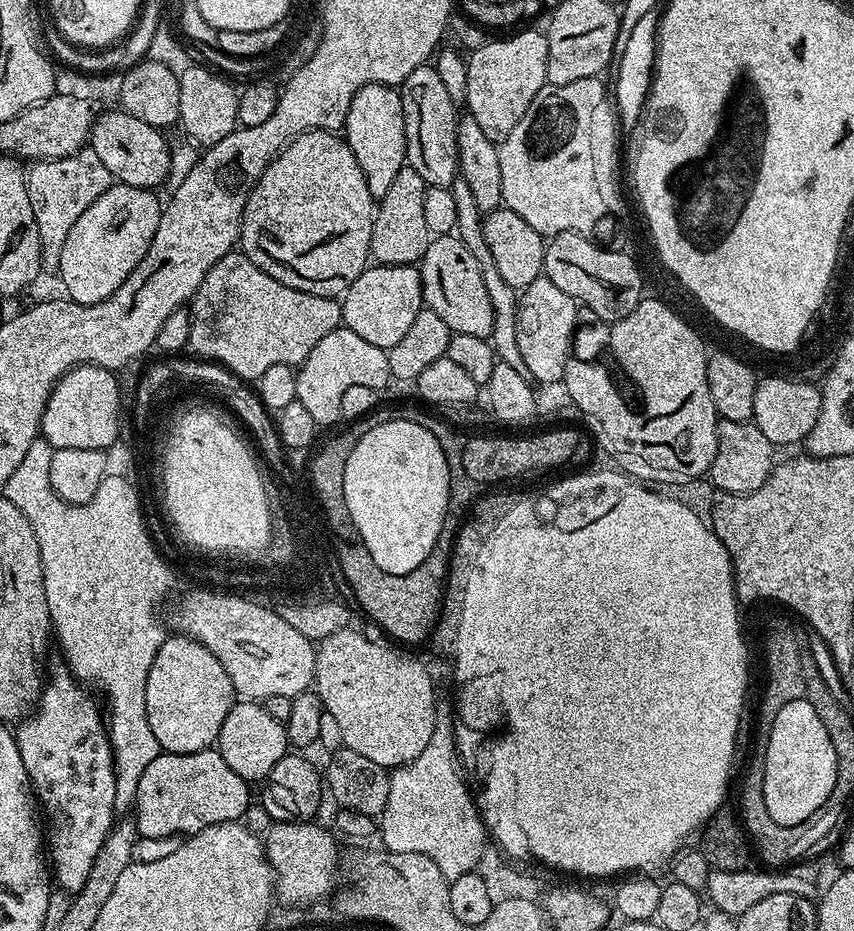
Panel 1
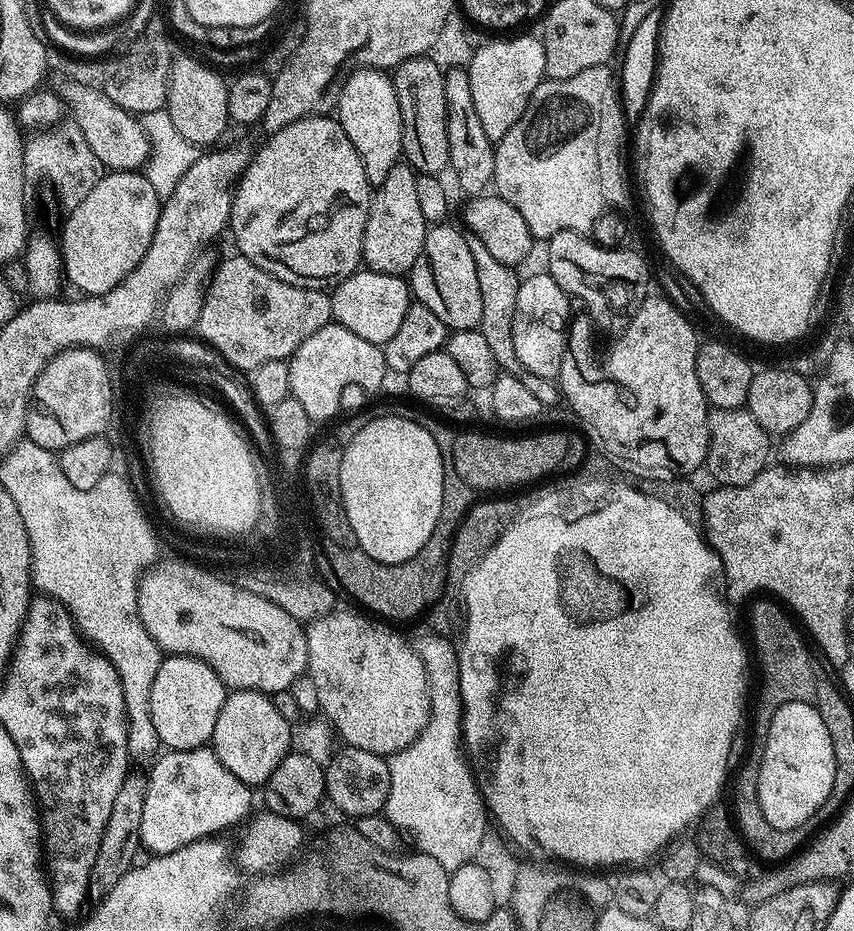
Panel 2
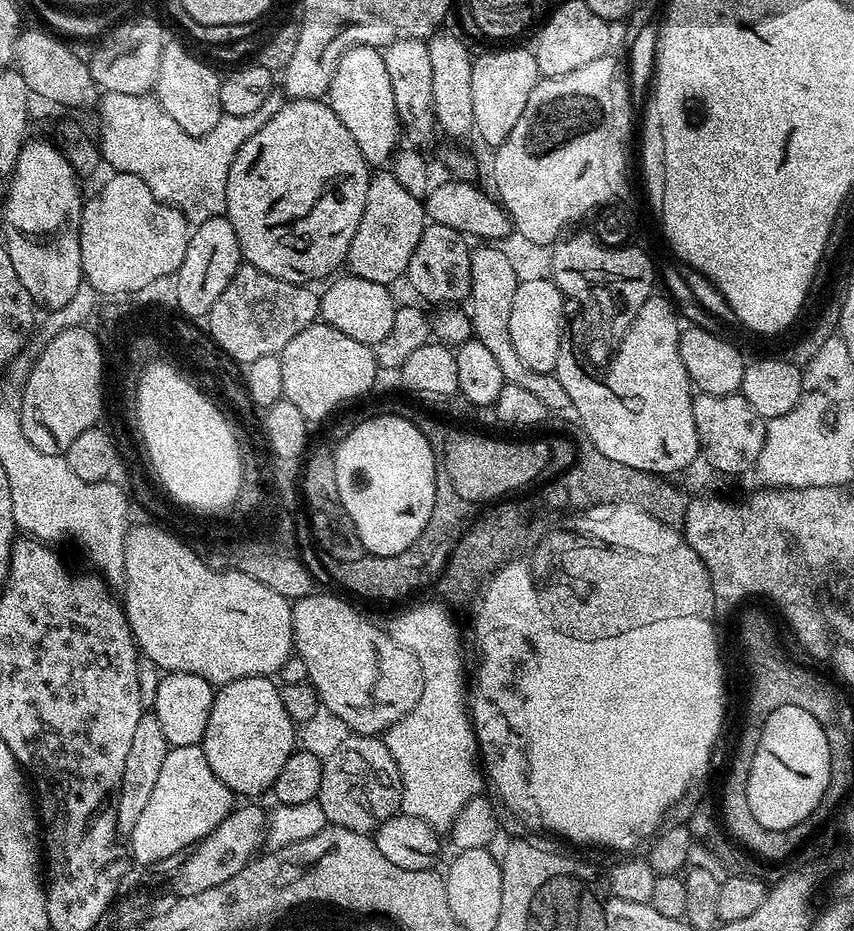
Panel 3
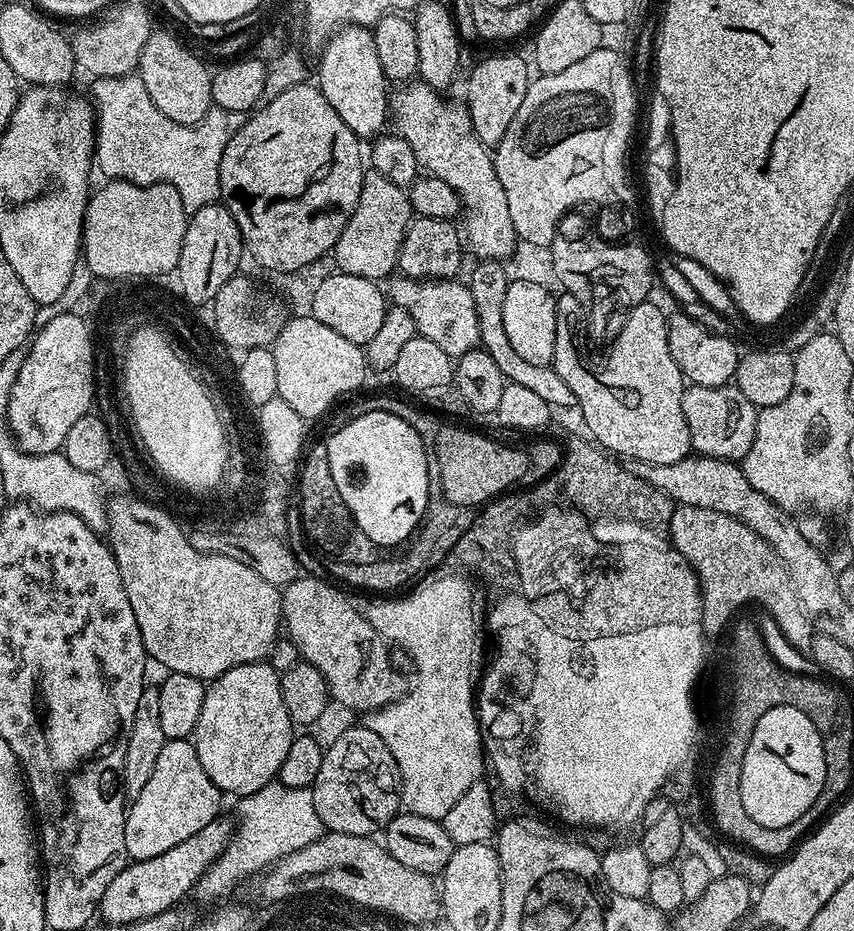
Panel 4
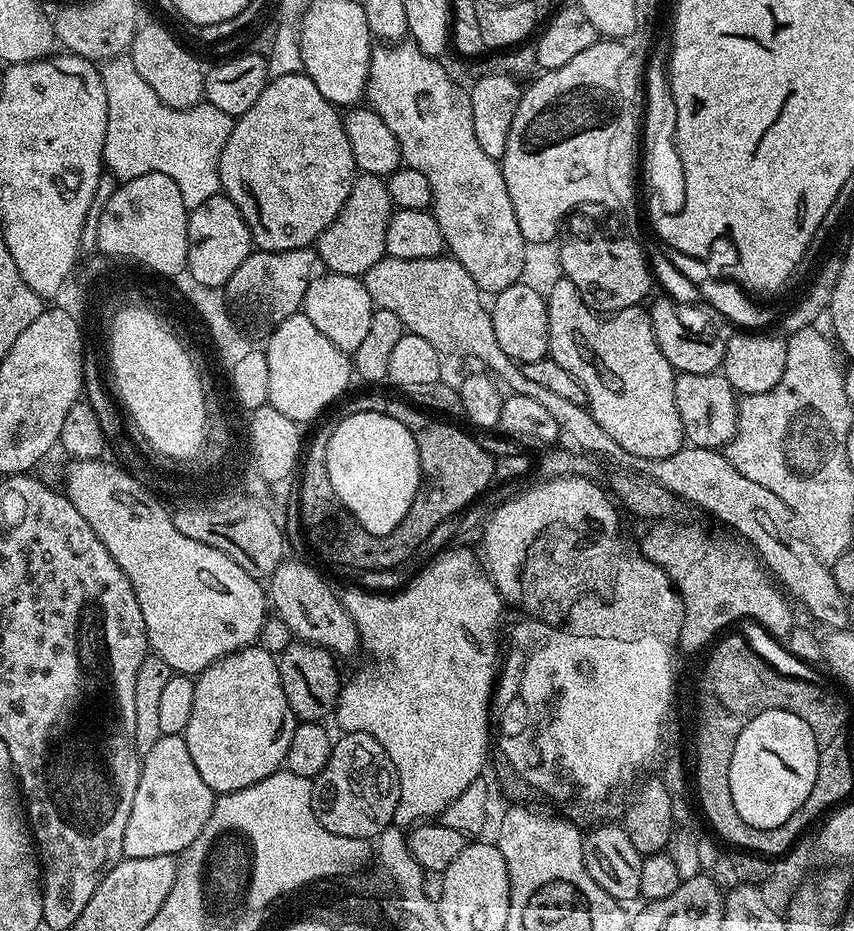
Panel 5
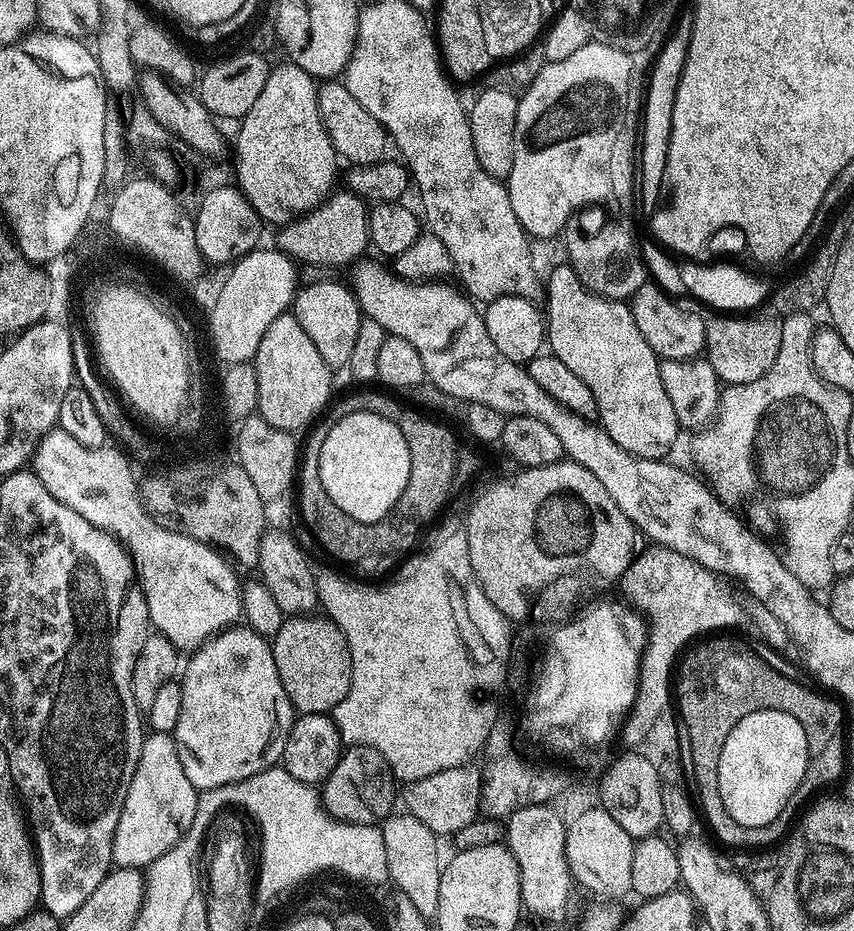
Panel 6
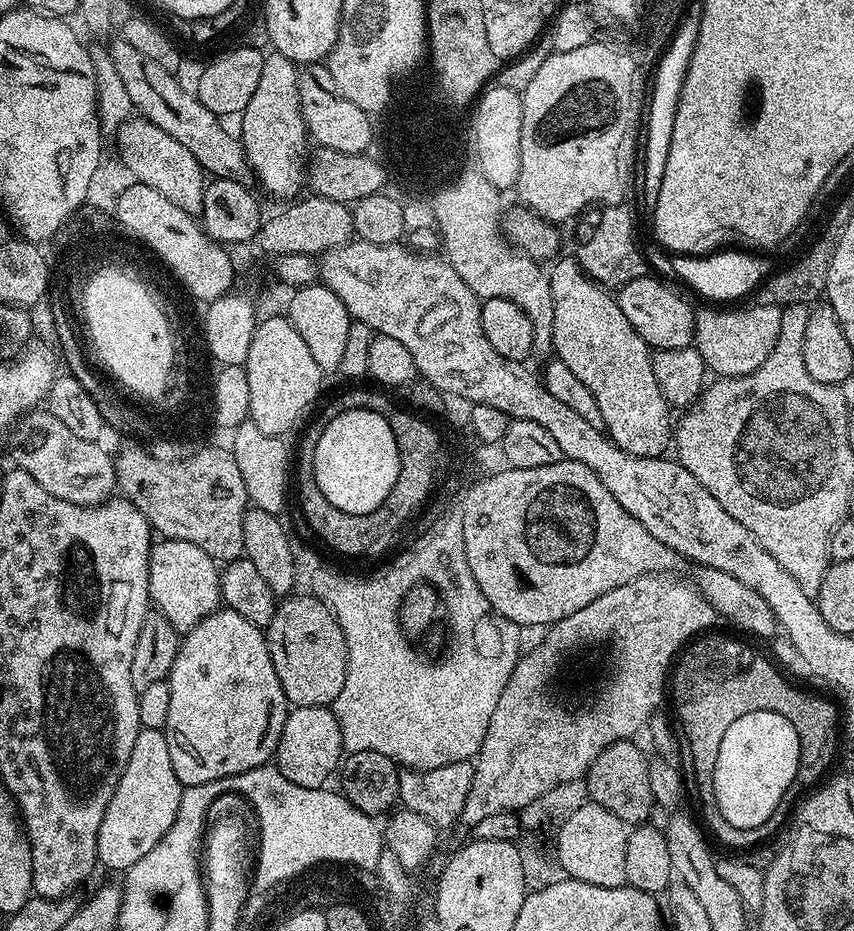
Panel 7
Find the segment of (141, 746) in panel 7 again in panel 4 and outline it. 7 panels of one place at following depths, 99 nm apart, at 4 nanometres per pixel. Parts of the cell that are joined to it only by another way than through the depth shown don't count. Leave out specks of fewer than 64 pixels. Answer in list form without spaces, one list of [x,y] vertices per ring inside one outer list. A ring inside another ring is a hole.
[[[165,740],[154,765],[154,774],[146,782],[142,794],[131,801],[124,817],[126,850],[132,860],[158,858],[178,842],[186,842],[190,834],[198,834],[202,826],[221,815],[222,793],[210,782],[202,762],[198,762],[195,743],[187,740]]]

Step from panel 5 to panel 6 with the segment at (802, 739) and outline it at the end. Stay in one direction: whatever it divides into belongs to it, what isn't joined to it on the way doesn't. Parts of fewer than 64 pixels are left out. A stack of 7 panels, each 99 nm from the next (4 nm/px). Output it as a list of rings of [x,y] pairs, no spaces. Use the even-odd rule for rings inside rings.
[[[758,710],[754,714],[746,714],[746,718],[739,720],[730,730],[726,746],[722,746],[722,754],[718,758],[718,794],[722,794],[722,803],[726,810],[730,810],[732,823],[758,830],[779,820],[782,810],[793,803],[807,765],[806,730],[802,730],[797,720],[781,710]]]

